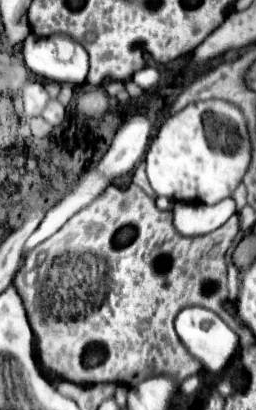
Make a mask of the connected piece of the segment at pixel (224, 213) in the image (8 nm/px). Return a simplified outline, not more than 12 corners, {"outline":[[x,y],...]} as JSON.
{"outline":[[234,199],[174,203],[174,227],[188,237],[222,227]]}

